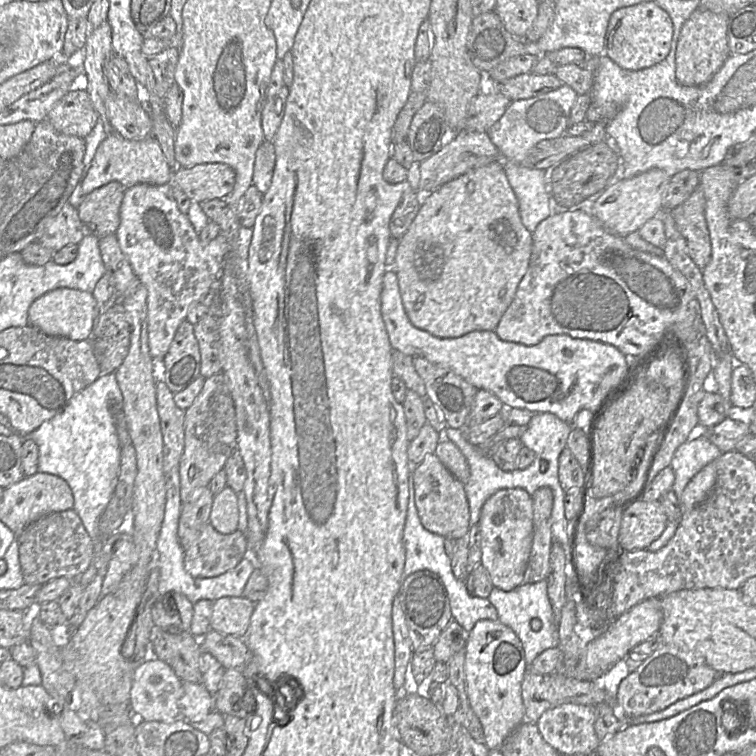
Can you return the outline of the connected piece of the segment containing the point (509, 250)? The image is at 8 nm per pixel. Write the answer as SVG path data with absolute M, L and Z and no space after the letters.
M495 160L443 184L431 193L423 195L417 215L400 238L393 270L398 276L405 311L413 325L439 338L457 338L476 330L495 331L501 317L513 301L520 281L528 270L531 254L532 233L522 223L519 203L508 182L503 161Z

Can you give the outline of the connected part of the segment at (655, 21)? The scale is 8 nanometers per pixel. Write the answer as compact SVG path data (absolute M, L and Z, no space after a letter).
M642 2L616 10L610 18L605 38L605 52L619 67L642 70L662 62L670 52L673 23L669 14L654 2Z

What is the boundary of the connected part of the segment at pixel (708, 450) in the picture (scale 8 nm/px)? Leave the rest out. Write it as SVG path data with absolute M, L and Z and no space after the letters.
M702 428L677 448L670 466L673 468L675 474L672 489L681 502L683 491L689 481L703 467L719 458L722 453L708 439Z

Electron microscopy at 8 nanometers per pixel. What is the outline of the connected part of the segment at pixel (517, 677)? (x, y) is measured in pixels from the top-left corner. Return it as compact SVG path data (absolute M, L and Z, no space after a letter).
M498 620L475 623L465 645L465 691L471 709L479 717L484 744L499 750L513 731L526 720L521 684L529 665L521 641L512 629Z

